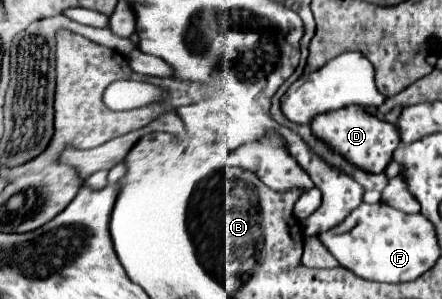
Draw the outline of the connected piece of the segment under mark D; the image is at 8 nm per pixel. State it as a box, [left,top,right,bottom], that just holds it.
[310,105,400,173]

